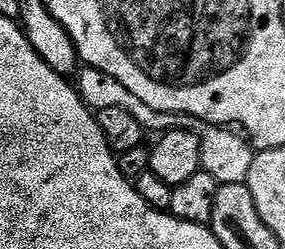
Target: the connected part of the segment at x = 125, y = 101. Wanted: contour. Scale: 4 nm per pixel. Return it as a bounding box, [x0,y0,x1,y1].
[85,71,256,186]

